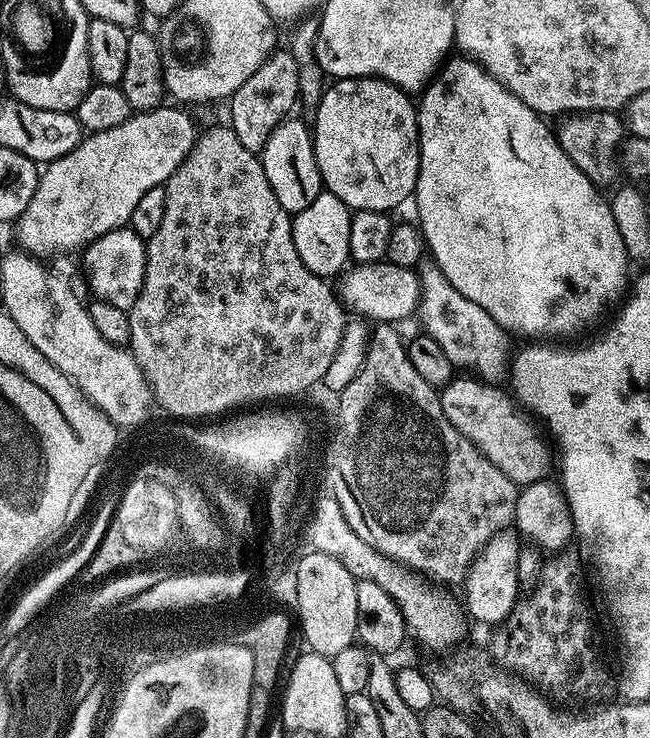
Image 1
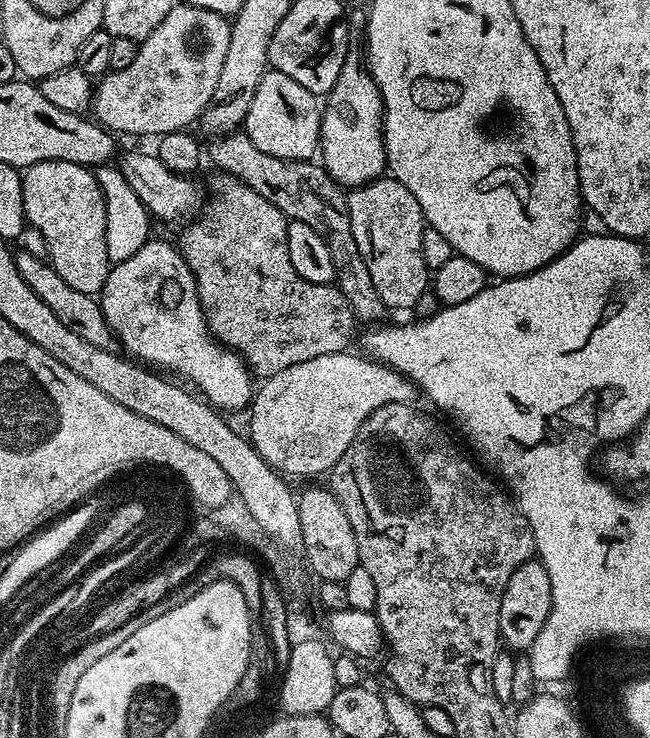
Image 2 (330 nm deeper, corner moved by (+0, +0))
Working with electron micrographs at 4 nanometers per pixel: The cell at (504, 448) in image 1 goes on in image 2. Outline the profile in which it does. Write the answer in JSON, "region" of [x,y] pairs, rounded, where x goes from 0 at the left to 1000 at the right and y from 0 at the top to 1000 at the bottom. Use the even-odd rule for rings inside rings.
{"region":[[[535,474],[515,477],[442,497],[426,508],[411,511],[402,531],[398,527],[397,535],[389,538],[382,592],[400,618],[435,644],[486,645],[506,641],[543,602],[551,583],[577,554],[597,547],[634,547],[645,539],[645,526],[626,509],[568,484],[538,478]]]}

